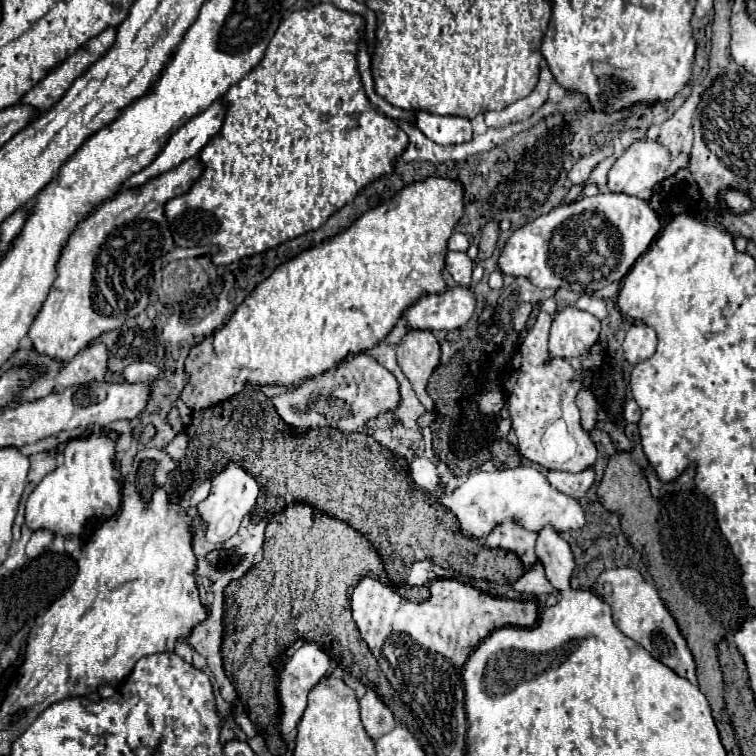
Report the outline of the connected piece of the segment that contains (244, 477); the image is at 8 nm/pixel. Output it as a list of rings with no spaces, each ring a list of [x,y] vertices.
[[[229,464],[221,474],[217,474],[211,482],[209,496],[203,502],[199,502],[199,506],[197,506],[205,538],[213,544],[221,544],[227,538],[231,538],[239,530],[243,516],[249,514],[251,508],[255,506],[257,494],[259,494],[257,480],[253,476],[249,476],[241,466]]]

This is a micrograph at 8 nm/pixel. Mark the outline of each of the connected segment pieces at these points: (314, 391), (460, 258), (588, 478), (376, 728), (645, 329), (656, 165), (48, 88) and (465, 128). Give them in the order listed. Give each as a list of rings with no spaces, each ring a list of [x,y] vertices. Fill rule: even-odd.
[[[367,352],[351,356],[349,360],[339,364],[335,372],[325,372],[317,380],[311,380],[273,398],[277,414],[297,438],[309,432],[311,428],[319,426],[329,426],[339,432],[363,430],[379,414],[395,410],[399,402],[401,394],[397,378],[389,370],[385,370],[377,360],[373,360]]]
[[[447,252],[445,268],[455,278],[457,284],[461,284],[461,286],[473,286],[471,284],[473,282],[473,262],[469,260],[469,256],[465,252]]]
[[[593,468],[583,470],[583,472],[577,472],[577,474],[551,470],[551,472],[547,472],[547,480],[559,492],[563,492],[563,494],[579,500],[591,488],[591,484],[595,480],[595,472],[593,472]]]
[[[367,690],[367,694],[359,700],[359,706],[363,728],[371,740],[379,740],[383,734],[391,732],[397,726],[393,712],[379,700],[373,690]]]
[[[633,324],[623,340],[623,356],[629,364],[643,362],[645,358],[651,358],[657,348],[657,334],[653,328],[645,324]]]
[[[657,140],[635,142],[611,166],[607,188],[609,192],[623,192],[629,196],[647,198],[667,176],[669,164],[669,150],[663,148]]]
[[[115,28],[103,30],[97,38],[89,40],[63,64],[51,70],[37,86],[33,86],[33,90],[29,90],[21,98],[21,102],[39,108],[39,112],[47,112],[63,98],[73,80],[79,78],[93,62],[97,62],[97,58],[101,58],[101,54],[105,54],[105,50],[109,50],[113,42],[115,42]]]
[[[415,112],[417,116],[417,128],[435,144],[451,146],[451,144],[463,144],[473,138],[471,122],[467,118],[459,116],[437,116],[429,112]]]

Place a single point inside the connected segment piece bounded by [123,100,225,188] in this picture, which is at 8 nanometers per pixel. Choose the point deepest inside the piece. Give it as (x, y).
(187, 142)

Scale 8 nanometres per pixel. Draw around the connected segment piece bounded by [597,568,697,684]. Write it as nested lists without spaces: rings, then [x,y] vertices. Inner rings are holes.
[[[613,568],[605,570],[597,580],[597,592],[613,610],[615,626],[635,642],[639,642],[653,658],[669,666],[679,676],[687,678],[691,684],[697,684],[695,662],[687,648],[685,638],[681,636],[673,616],[669,614],[667,606],[661,602],[659,592],[655,586],[645,582],[645,578],[635,568]]]

